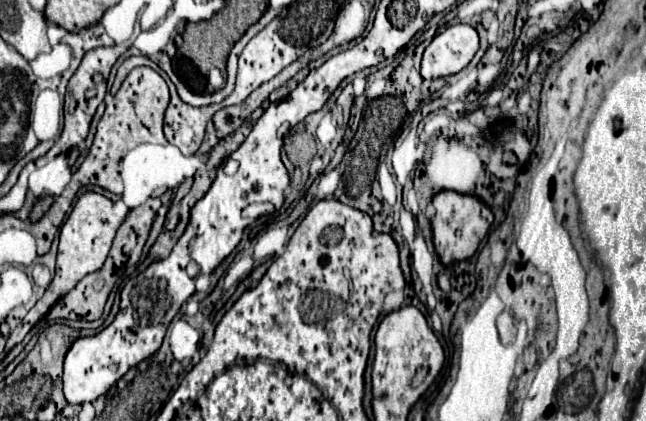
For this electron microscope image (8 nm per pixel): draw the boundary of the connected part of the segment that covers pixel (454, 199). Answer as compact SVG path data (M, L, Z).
M440 192L434 196L434 208L436 216L432 220L432 232L434 232L434 246L444 264L450 264L454 260L466 260L474 256L480 242L486 238L494 214L490 208L486 208L476 196L456 194L456 192Z

